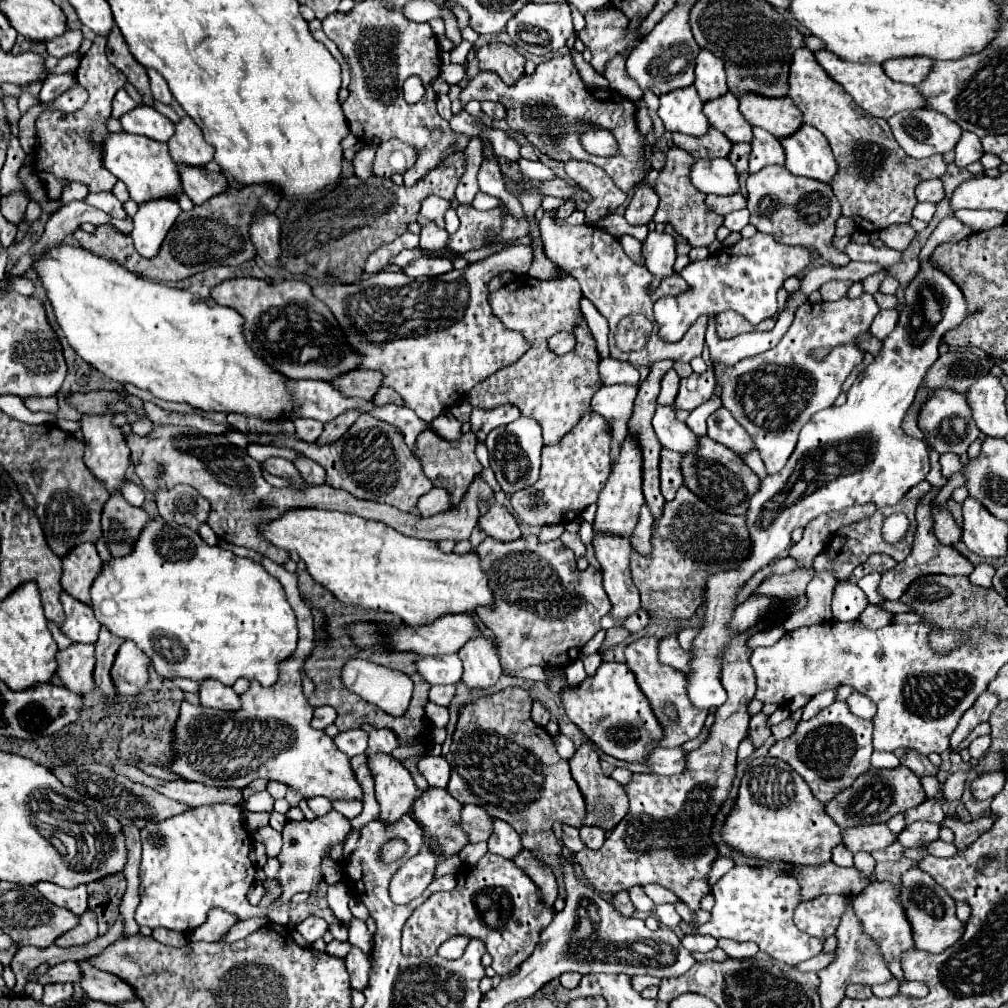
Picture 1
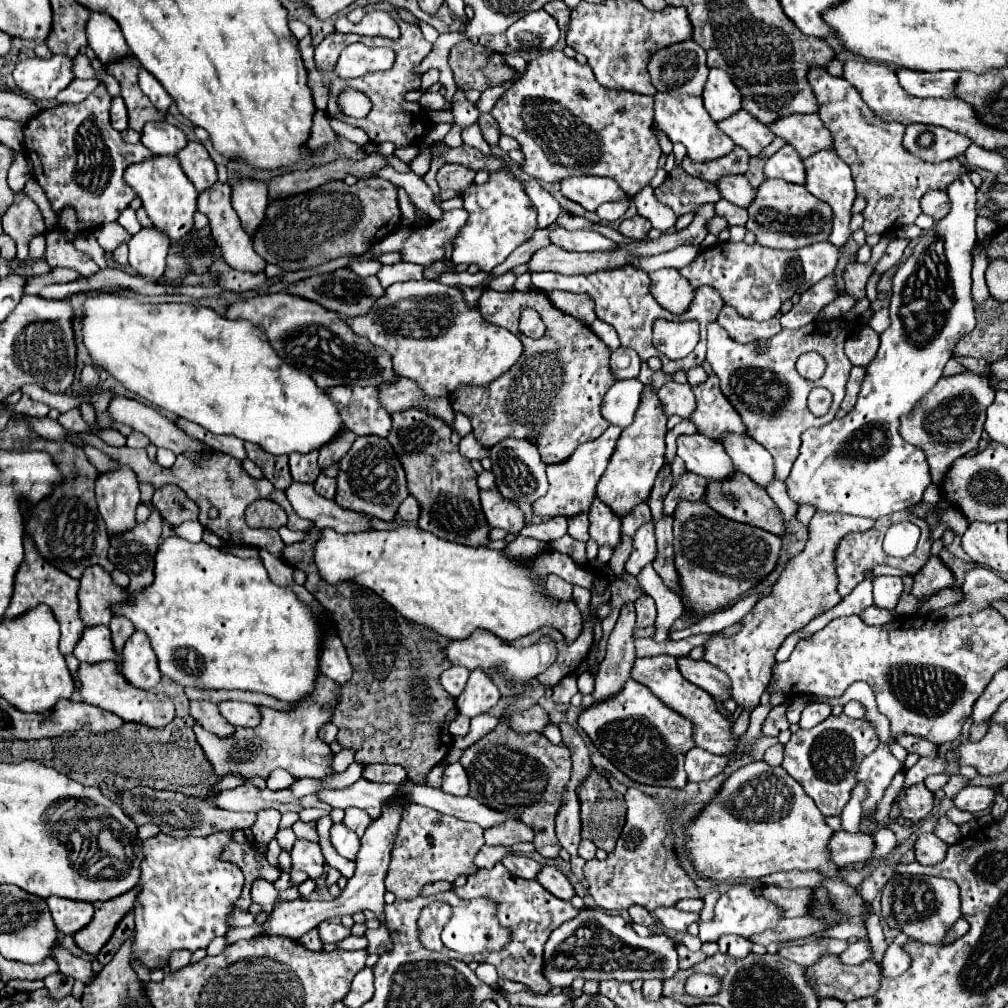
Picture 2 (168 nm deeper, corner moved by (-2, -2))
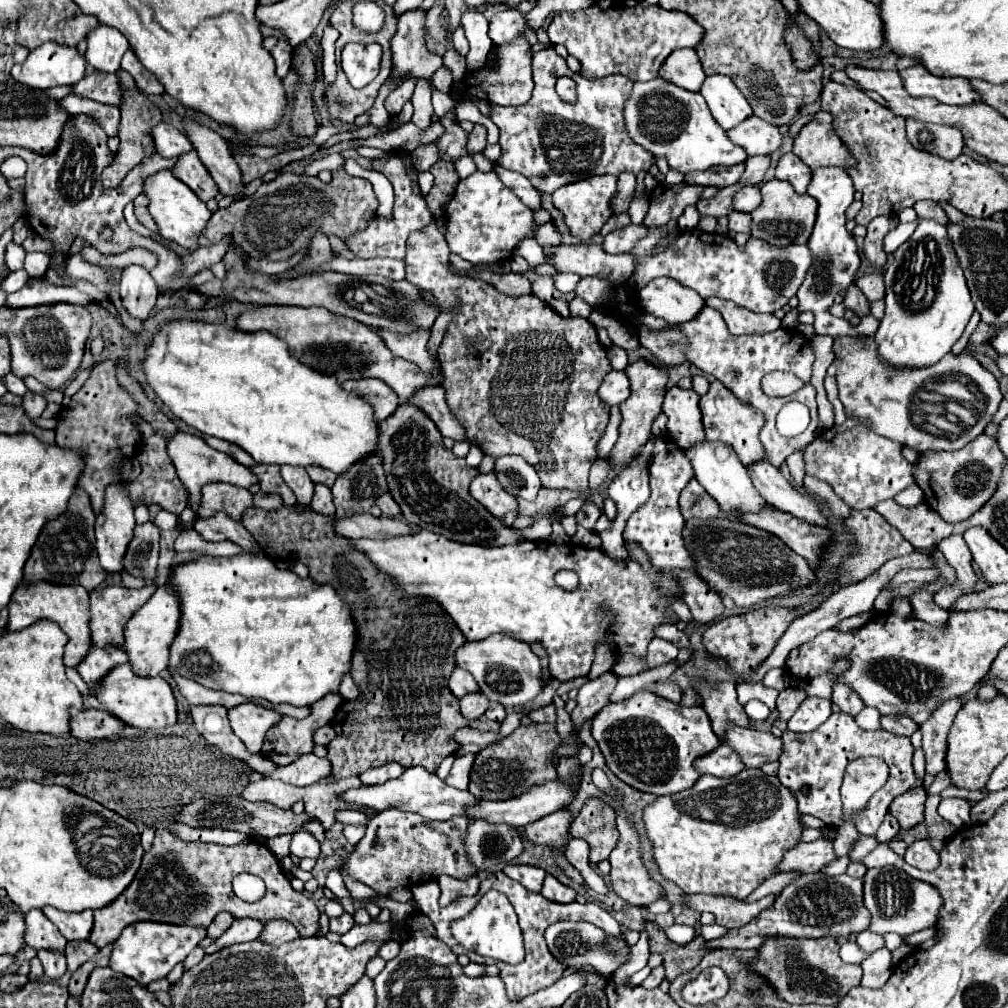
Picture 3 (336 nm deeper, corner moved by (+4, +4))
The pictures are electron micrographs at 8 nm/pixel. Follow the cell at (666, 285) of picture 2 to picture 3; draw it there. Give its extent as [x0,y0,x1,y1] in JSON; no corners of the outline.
[638,277,704,323]

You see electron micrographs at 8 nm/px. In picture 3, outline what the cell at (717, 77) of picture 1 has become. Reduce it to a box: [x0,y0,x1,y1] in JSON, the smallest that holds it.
[700,73,752,131]

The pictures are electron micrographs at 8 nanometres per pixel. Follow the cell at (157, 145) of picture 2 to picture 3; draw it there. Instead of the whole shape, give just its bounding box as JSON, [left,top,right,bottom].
[152,121,192,157]

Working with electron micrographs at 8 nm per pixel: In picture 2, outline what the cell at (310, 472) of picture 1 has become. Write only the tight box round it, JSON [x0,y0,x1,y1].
[314,475,336,499]

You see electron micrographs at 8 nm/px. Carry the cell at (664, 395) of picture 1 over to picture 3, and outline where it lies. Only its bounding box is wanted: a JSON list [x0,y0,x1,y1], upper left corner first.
[662,387,704,449]

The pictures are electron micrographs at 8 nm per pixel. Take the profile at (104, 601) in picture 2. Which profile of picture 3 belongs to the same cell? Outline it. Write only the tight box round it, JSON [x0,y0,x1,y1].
[90,587,156,645]

